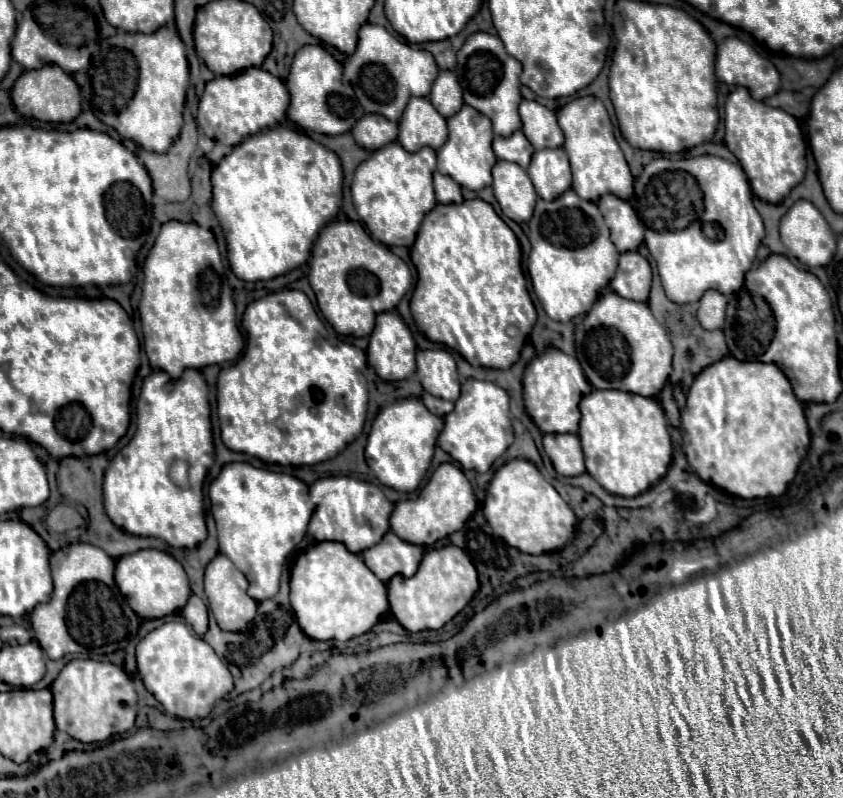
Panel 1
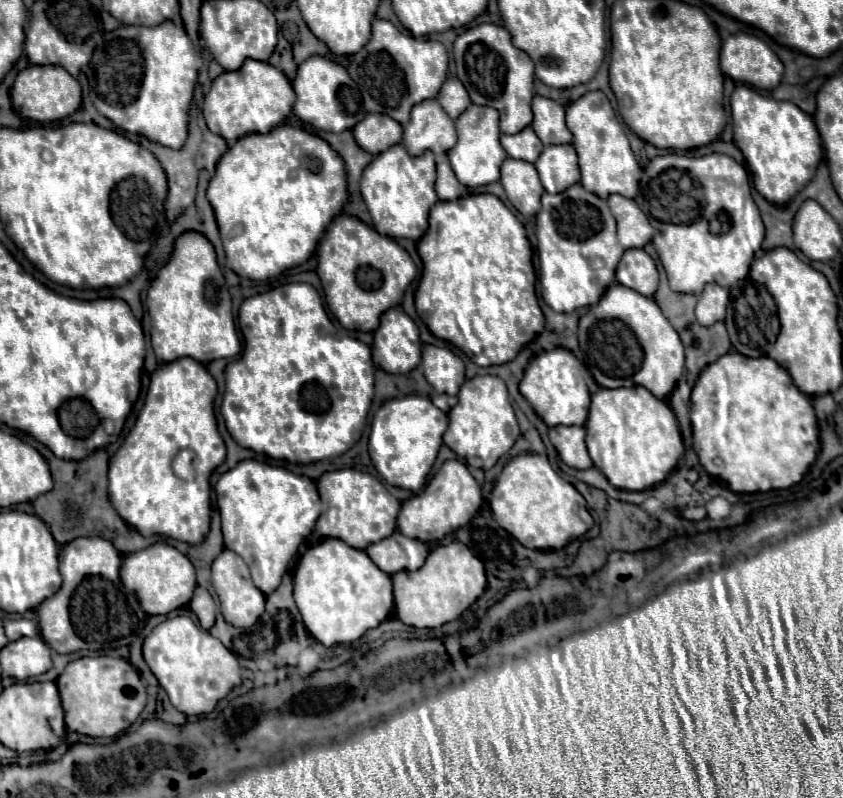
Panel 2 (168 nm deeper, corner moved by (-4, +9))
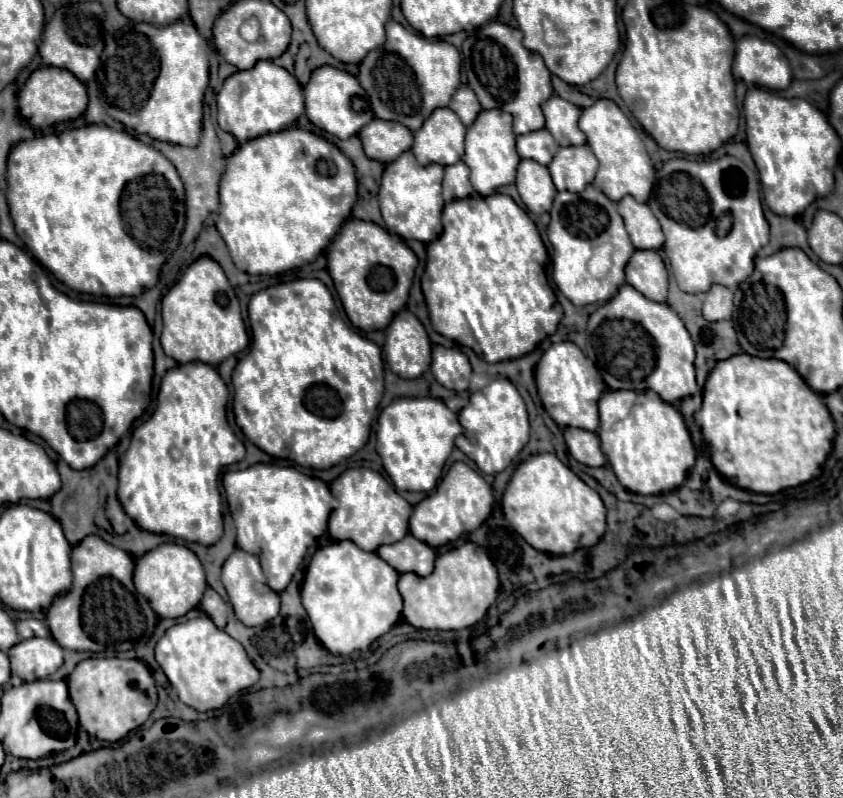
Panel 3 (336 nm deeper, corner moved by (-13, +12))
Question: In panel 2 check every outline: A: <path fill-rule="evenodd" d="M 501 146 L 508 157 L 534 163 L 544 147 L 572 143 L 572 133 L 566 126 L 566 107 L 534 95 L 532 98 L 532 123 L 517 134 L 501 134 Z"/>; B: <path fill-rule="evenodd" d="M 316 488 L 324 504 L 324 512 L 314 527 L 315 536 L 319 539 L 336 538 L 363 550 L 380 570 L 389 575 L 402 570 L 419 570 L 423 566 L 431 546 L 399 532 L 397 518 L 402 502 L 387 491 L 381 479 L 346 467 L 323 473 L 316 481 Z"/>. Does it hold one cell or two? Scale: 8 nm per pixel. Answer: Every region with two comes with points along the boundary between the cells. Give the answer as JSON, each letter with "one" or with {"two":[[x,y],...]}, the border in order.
{"A":{"two":[[530,124],[531,129],[544,146]]},"B":{"two":[[397,530],[378,541],[372,542],[364,551]]}}

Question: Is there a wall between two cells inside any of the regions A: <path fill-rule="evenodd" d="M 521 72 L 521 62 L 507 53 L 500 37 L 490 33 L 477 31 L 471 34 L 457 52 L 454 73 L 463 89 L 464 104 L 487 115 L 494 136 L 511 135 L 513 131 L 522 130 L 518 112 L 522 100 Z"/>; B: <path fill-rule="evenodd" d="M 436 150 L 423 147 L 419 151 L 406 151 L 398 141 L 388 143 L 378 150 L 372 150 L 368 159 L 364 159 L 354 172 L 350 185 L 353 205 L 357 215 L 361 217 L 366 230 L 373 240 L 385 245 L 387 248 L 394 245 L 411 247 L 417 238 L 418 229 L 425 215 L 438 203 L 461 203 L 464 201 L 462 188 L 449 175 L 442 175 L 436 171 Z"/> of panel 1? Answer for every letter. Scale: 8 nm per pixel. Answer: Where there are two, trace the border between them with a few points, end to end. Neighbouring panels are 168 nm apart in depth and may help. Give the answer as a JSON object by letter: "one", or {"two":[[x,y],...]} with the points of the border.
{"A":"one","B":{"two":[[435,169],[432,173],[432,182],[434,195],[438,202]]}}

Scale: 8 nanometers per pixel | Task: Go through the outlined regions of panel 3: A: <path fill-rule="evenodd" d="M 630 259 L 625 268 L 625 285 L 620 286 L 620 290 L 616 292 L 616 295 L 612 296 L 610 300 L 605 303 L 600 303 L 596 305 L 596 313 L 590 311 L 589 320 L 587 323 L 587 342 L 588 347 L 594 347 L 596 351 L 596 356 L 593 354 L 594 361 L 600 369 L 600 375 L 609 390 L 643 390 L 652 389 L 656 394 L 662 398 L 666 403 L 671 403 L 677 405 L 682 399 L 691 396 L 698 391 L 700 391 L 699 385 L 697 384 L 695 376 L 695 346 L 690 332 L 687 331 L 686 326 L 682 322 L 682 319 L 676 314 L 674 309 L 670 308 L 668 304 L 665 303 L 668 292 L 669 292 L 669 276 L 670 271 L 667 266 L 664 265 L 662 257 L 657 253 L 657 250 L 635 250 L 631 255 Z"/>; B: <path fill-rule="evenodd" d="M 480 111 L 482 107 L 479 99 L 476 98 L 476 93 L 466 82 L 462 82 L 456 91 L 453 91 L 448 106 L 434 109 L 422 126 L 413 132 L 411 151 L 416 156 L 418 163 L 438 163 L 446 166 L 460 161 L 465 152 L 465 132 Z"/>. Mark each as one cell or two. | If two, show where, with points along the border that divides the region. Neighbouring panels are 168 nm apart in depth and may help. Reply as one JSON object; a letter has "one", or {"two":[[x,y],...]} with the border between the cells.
{"A":{"two":[[625,282],[634,286],[648,298],[664,302]]},"B":{"two":[[447,106],[455,112],[459,120],[466,127]]}}

